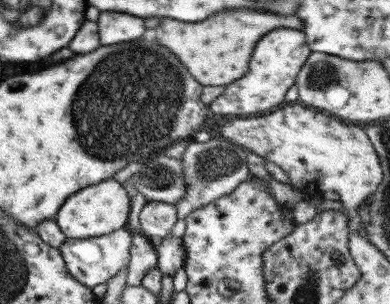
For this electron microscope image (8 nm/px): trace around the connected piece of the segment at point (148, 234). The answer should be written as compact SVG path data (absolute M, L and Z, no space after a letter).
M146 200L138 214L141 234L147 239L167 237L176 220L175 206L159 201Z

